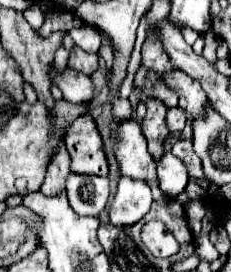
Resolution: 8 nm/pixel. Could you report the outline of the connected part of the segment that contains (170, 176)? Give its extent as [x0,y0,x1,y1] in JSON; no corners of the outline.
[158,153,188,199]

